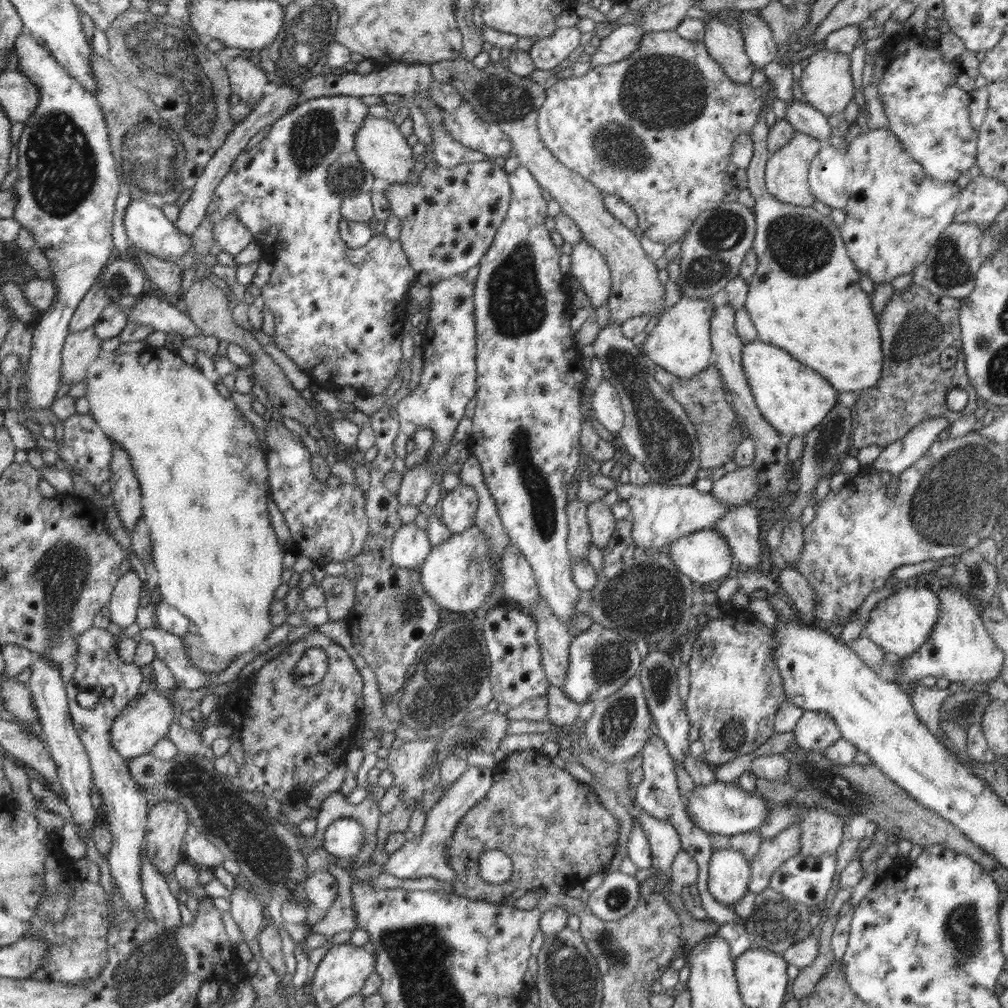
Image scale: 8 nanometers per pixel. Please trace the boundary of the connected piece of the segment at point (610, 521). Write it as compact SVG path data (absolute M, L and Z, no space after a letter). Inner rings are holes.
M601 498L587 504L586 516L591 539L603 551L610 546L615 531L616 519L613 517L613 512Z

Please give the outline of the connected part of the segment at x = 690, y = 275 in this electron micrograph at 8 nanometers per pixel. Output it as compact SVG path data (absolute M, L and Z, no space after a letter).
M738 200L722 203L717 207L710 212L702 212L681 242L682 254L677 284L684 297L711 299L714 294L725 287L731 278L739 274L744 255L748 249L753 248L753 238L756 233L756 220L753 213Z

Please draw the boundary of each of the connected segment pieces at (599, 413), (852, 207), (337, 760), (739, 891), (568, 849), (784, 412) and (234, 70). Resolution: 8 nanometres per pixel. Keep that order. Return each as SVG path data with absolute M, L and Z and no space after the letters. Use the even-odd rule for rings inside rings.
M605 378L593 389L592 407L596 420L606 430L618 434L623 427L625 414L618 391Z
M890 126L877 130L866 128L849 144L846 155L851 163L853 181L845 206L846 220L839 230L847 255L852 259L856 270L869 276L875 286L891 282L897 276L913 273L932 253L932 246L944 230L954 222L958 210L954 200L961 193L960 188L956 184L939 184L927 176L922 165L918 165L912 154L904 150L902 143L896 139L896 134L890 131Z
M314 632L308 633L308 636L304 636L302 640L298 640L298 642L294 642L294 644L290 644L288 648L284 648L274 660L269 660L267 662L260 663L253 667L250 670L246 680L236 687L234 692L230 692L226 696L226 701L220 708L218 709L218 716L220 718L220 722L223 724L230 724L232 728L234 728L235 735L237 735L239 741L242 743L242 748L244 748L244 767L239 769L239 781L238 784L243 789L246 789L248 792L255 794L258 798L262 798L262 794L264 796L270 796L270 798L276 798L281 804L284 800L289 799L291 802L296 802L300 799L306 799L308 797L309 790L314 787L320 780L328 774L333 768L336 768L341 763L345 762L345 755L348 754L349 750L355 746L355 736L356 732L358 732L358 719L361 715L361 710L359 710L356 702L361 695L363 695L363 678L360 676L358 672L358 668L354 664L354 661L350 658L350 655L342 648L326 637L325 634ZM314 647L322 649L329 658L329 667L327 673L324 675L324 678L314 686L302 686L301 684L297 684L295 678L293 678L293 668L297 663L297 660L304 654L304 651L307 648Z
M714 849L708 866L707 887L716 901L732 907L749 891L751 868L741 852Z
M538 749L519 750L505 755L495 765L493 777L490 790L460 819L450 838L452 843L445 848L447 863L456 873L455 881L452 882L453 892L500 905L518 888L534 891L558 884L561 889L568 890L582 885L586 879L605 871L610 865L618 849L620 827L612 813L600 803L595 786L581 784L569 771L558 768L553 759ZM488 850L505 852L513 864L510 878L499 886L488 884L479 876L477 860L482 851Z
M756 339L742 349L742 368L762 416L778 431L805 436L839 402L839 391L815 370L798 362L780 347Z
M240 55L232 57L225 68L227 70L230 89L240 97L240 103L246 104L250 110L258 106L264 96L263 90L269 80L260 66Z

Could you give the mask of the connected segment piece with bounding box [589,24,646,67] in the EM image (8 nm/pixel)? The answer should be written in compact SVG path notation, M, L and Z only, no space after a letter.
M638 24L621 25L614 29L611 35L604 37L595 54L590 57L591 66L609 65L624 60L640 46L645 30Z

